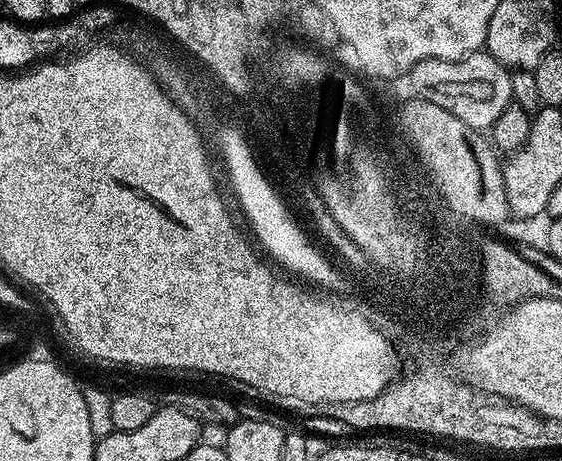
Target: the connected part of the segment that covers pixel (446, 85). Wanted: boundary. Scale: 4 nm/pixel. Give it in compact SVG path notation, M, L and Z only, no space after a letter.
M480 49L453 61L426 59L413 65L409 72L409 80L416 87L418 94L433 105L441 105L453 117L465 121L465 125L474 127L476 131L486 132L501 117L501 113L512 106L511 71L502 67L497 60Z

